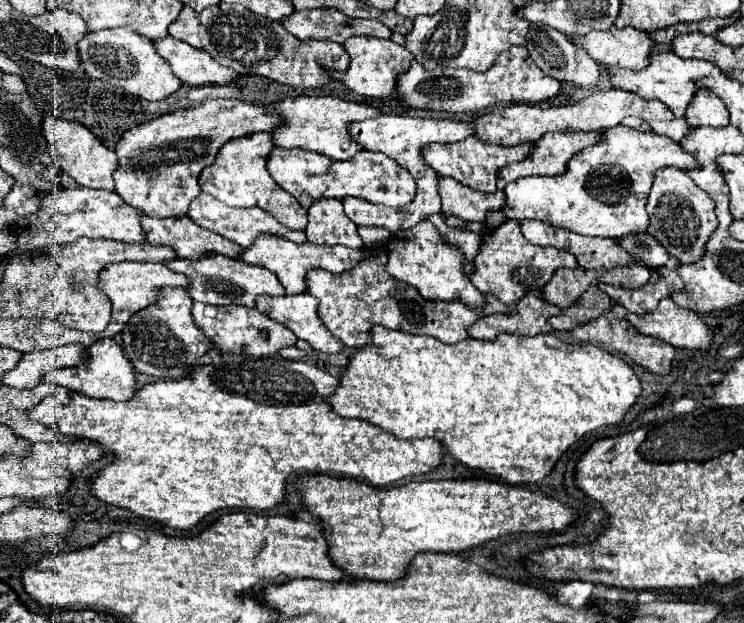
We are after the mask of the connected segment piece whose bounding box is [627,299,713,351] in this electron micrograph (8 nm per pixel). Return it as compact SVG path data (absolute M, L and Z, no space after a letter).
M663 299L659 307L645 317L633 313L627 317L641 335L651 335L677 349L707 351L713 341L711 327L707 327L697 313L675 305L671 299Z

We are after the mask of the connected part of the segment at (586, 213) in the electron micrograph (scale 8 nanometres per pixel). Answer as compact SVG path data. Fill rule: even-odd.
M617 125L603 133L603 141L597 147L577 153L569 161L567 173L559 177L524 177L509 183L505 187L507 207L503 213L509 219L539 219L591 237L621 239L633 233L645 233L649 227L645 211L647 195L655 171L663 167L689 171L689 167L697 167L697 161L667 137Z

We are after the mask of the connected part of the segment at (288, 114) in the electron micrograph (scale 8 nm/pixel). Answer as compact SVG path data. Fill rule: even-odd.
M309 95L283 99L275 103L275 109L283 119L283 125L273 131L277 147L283 147L283 149L299 147L299 149L321 153L337 161L351 159L353 155L357 155L357 151L361 151L361 145L353 141L353 137L349 135L349 123L359 123L363 119L381 115L379 109L365 103L353 103L339 97L309 97Z

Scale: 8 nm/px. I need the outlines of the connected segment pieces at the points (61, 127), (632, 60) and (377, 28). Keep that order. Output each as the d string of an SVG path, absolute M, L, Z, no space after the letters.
M45 117L45 135L49 141L49 155L59 163L65 175L73 177L79 185L91 187L91 189L107 189L115 191L113 187L113 171L117 169L117 155L103 147L103 143L83 125L63 121L57 117Z
M633 27L591 31L585 37L571 37L571 41L599 63L631 71L639 71L649 65L649 55L655 45L645 31L637 31Z
M335 9L297 11L283 19L289 33L297 39L329 39L345 43L349 37L365 35L377 39L389 39L393 31L375 19L353 19Z

